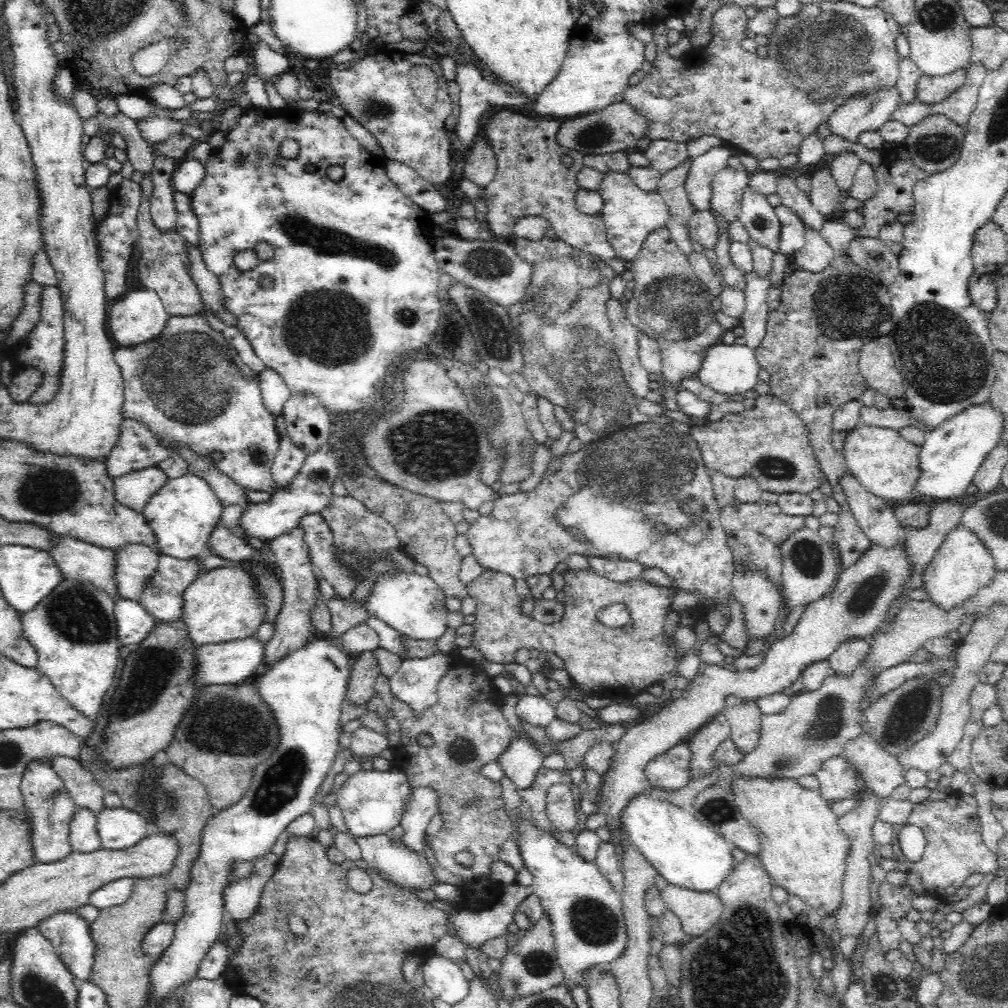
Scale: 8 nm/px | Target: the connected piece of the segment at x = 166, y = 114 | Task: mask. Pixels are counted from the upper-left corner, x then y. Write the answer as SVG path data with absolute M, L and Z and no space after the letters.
M139 94L120 96L115 101L119 112L125 116L126 121L134 121L137 125L146 120L152 120L152 118L181 121L195 115L186 107L178 110L158 107L149 98Z

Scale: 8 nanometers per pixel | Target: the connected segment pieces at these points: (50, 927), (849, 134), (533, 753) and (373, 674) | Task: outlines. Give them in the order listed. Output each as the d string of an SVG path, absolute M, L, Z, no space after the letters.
M59 913L38 926L75 982L88 981L94 965L95 945L89 924L72 913Z
M895 86L880 90L868 98L854 96L832 112L827 125L831 134L854 144L859 142L860 133L878 131L887 120L892 119L897 106Z
M512 730L511 743L496 760L505 778L510 779L516 788L530 788L536 771L543 765L544 755L534 744L535 741L522 738Z
M364 651L351 660L351 671L343 702L364 706L374 696L374 686L380 667L372 651Z

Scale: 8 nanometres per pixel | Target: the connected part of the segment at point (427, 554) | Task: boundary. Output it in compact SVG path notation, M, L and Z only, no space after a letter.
M344 476L340 480L348 496L396 529L400 550L418 564L426 566L430 578L448 598L464 600L468 596L466 585L458 578L462 558L454 547L457 537L455 524L443 513L440 502L429 496L412 493L388 482L379 482L364 476L358 478Z

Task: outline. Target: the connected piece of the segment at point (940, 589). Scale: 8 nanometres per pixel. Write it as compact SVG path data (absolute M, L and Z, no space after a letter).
M960 522L950 529L941 548L924 570L921 587L926 591L926 599L933 606L942 612L951 612L954 608L964 606L980 588L986 588L995 572L992 555L980 543L976 534Z

